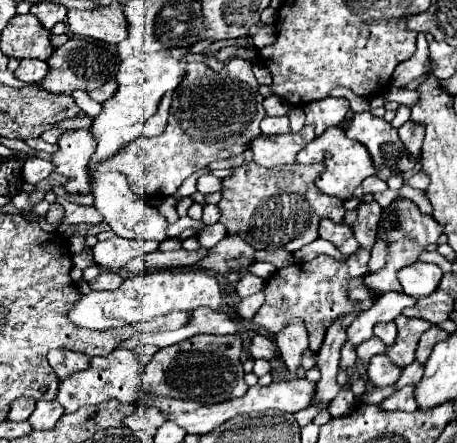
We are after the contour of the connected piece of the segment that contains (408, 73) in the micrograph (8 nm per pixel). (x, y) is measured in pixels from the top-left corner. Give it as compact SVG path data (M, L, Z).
M419 33L419 37L417 37L417 51L413 53L413 57L409 57L407 61L403 61L403 63L399 63L395 67L392 75L392 85L405 87L411 79L427 73L429 67L431 67L431 63L429 63L429 47L427 47L425 35Z

